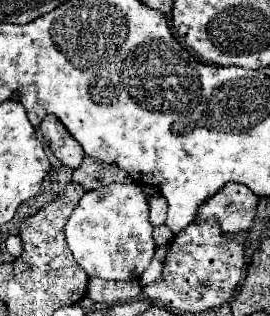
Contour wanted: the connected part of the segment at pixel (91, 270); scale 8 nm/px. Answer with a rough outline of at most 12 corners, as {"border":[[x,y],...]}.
{"border":[[143,188],[81,196],[67,244],[89,276],[137,280],[153,260]]}

